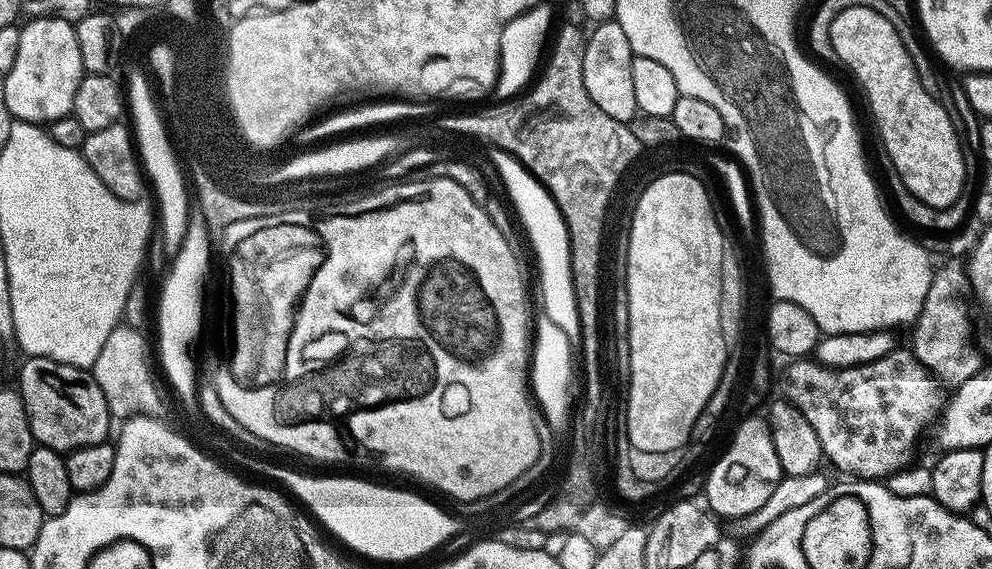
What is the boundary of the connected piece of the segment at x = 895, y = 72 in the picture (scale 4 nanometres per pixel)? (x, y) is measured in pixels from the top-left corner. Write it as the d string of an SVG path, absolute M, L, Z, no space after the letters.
M854 6L839 13L830 27L830 41L837 50L840 64L852 71L854 79L860 83L864 96L868 99L868 108L872 111L872 120L876 123L876 132L884 143L884 152L888 155L891 171L897 172L910 194L926 206L945 208L950 206L966 191L964 179L966 166L963 164L962 148L958 134L950 120L950 115L934 99L925 93L925 88L918 80L918 72L914 68L906 47L898 38L897 31L890 22L878 14L877 10L866 6Z

